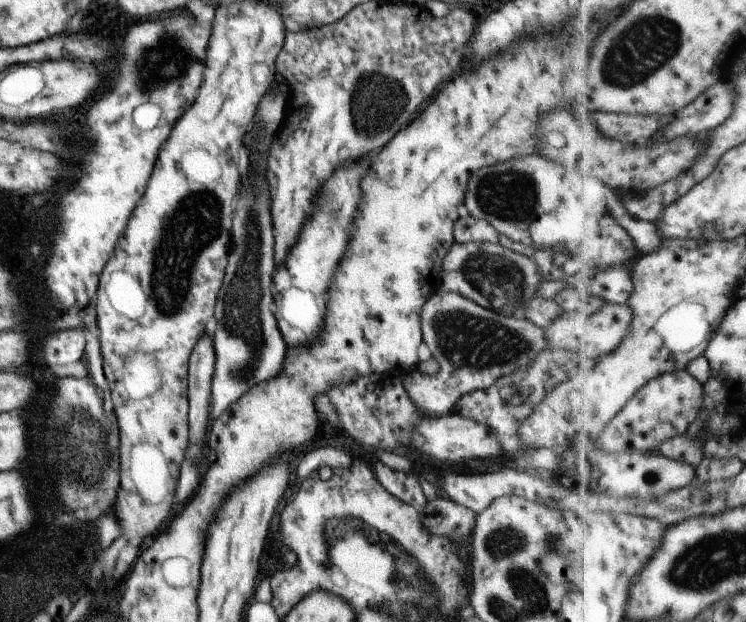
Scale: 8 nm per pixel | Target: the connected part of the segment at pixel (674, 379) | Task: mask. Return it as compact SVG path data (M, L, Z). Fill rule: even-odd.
M687 369L675 371L672 373L664 374L662 377L656 378L648 382L629 402L629 407L619 412L619 418L615 418L613 426L617 426L617 430L611 430L611 420L607 426L607 434L603 432L602 443L608 453L615 452L629 452L629 450L645 452L648 450L660 450L663 442L667 439L672 439L681 435L687 435L688 430L693 422L697 420L698 414L701 413L702 408L705 406L705 386L699 382L697 377L694 377ZM621 416L627 418L627 426L635 426L635 430L631 430L631 434L635 434L633 442L625 436L623 438L612 438L611 432L623 432L623 422ZM639 434L643 436L643 440L639 442ZM635 446L643 447L635 447Z

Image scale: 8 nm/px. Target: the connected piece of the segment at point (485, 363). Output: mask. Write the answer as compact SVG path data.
M437 291L423 303L420 314L420 333L422 342L426 344L432 358L438 363L439 372L433 375L421 373L421 376L417 378L417 372L412 371L401 377L401 380L409 398L412 400L412 404L421 410L425 416L429 416L429 414L433 414L433 416L435 414L437 416L447 415L461 395L474 390L486 389L498 378L519 371L526 371L528 366L536 359L538 353L545 347L550 346L544 328L535 326L531 321L517 319L513 316L503 316L503 314L480 307L460 294L443 293L441 291Z

